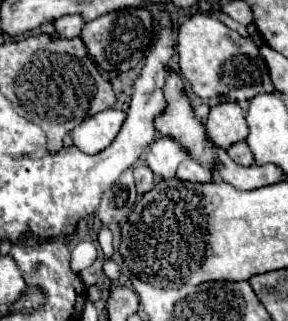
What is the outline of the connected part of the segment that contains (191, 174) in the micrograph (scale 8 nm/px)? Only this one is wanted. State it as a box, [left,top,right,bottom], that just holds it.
[176,159,214,183]

